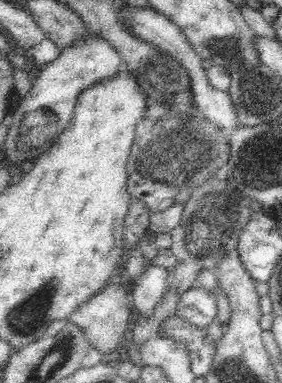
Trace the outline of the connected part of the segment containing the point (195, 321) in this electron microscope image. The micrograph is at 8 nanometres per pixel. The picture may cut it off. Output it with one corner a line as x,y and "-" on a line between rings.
194,285
178,298
176,314
198,328
211,328
212,322
218,322
216,305
217,301
209,291

